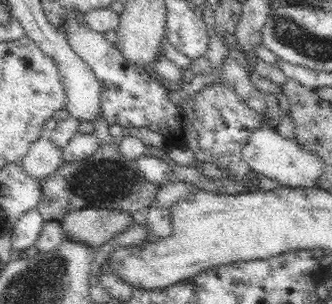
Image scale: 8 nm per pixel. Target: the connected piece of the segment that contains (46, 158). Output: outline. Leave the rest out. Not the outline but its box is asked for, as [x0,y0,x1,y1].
[21,134,63,180]

